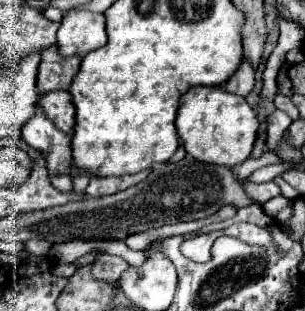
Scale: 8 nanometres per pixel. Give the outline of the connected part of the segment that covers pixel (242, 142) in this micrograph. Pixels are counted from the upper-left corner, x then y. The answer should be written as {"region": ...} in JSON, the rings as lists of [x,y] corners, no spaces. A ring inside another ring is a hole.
{"region":[[[193,86],[181,96],[175,126],[181,144],[195,160],[233,168],[249,158],[257,138],[259,120],[257,112],[247,104],[245,98],[231,94],[221,86]]]}

